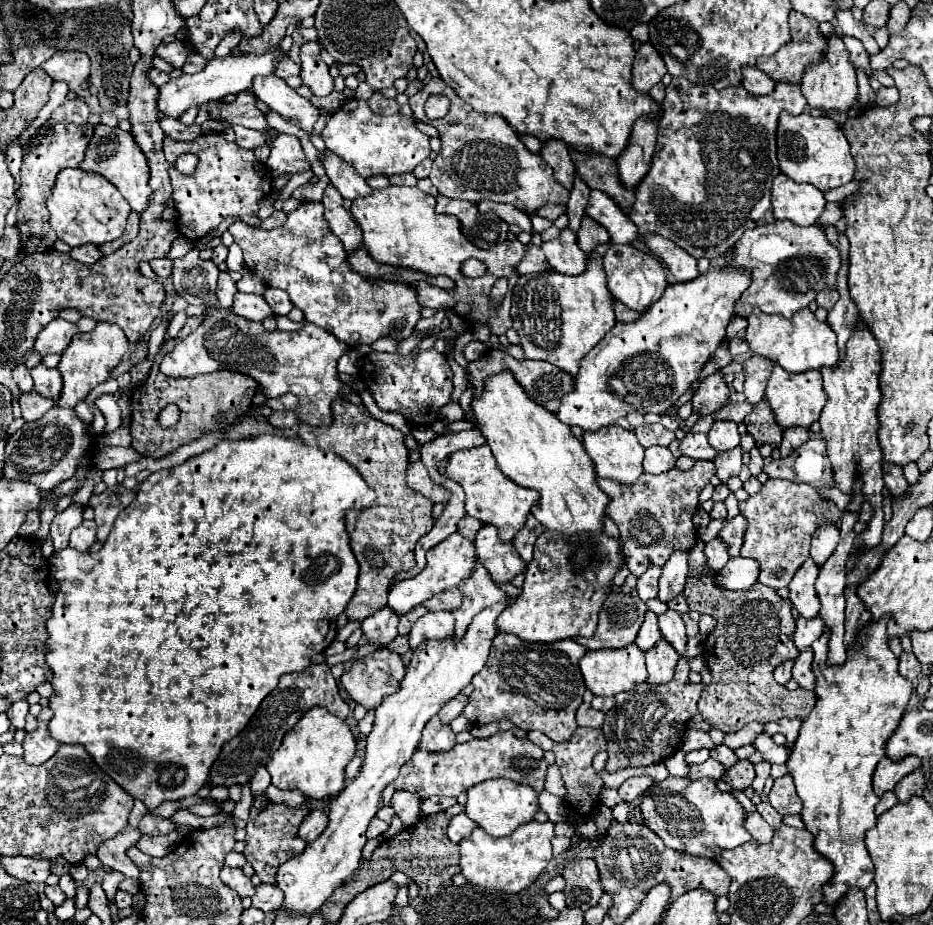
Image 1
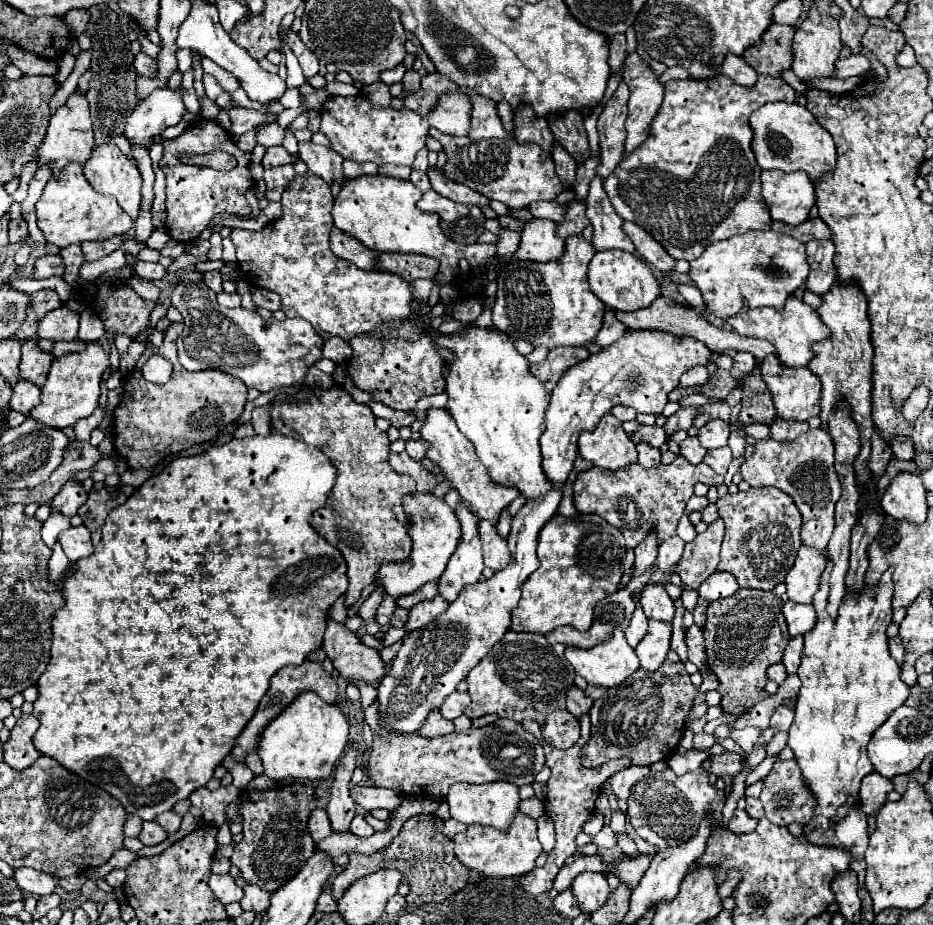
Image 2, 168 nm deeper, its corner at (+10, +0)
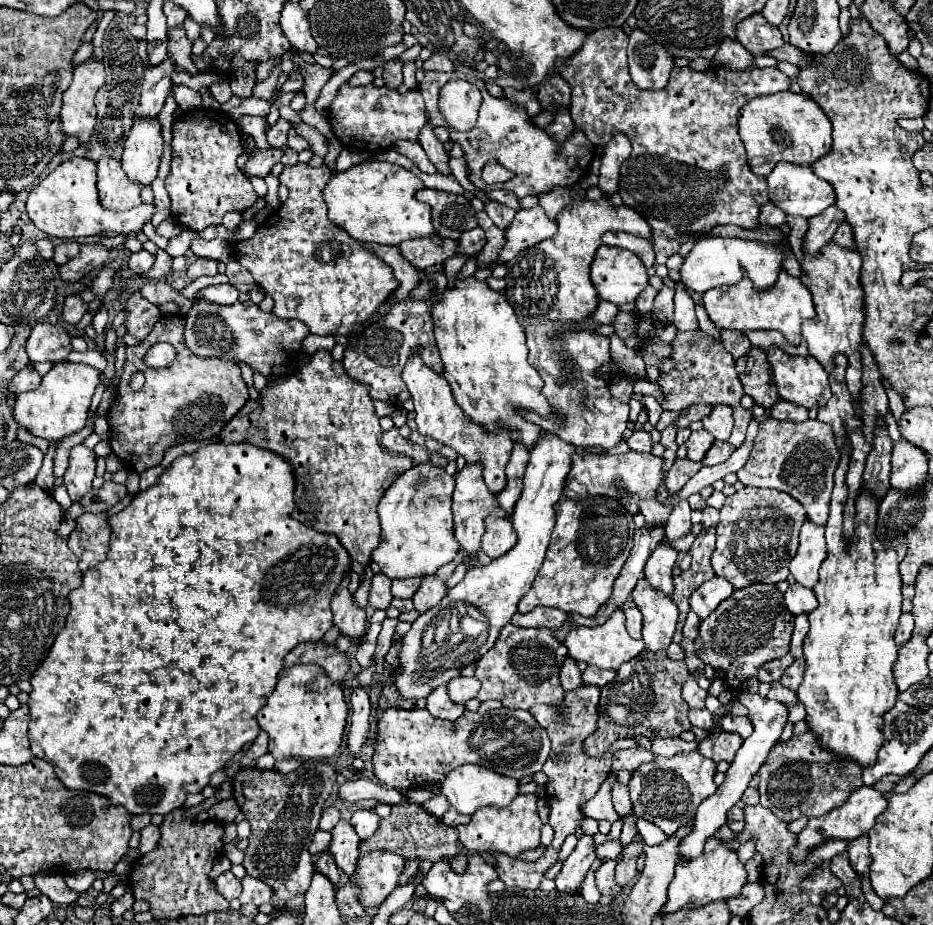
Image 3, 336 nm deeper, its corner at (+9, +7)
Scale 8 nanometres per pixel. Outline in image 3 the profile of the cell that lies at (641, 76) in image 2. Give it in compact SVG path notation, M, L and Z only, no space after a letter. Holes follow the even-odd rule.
M634 29L628 43L628 65L630 77L638 89L660 91L668 83L674 57L644 31Z

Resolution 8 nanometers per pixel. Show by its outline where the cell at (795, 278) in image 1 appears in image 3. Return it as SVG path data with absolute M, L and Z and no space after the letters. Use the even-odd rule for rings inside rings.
M708 237L708 239L700 239L692 247L692 251L684 257L684 263L680 267L680 277L690 291L698 291L698 293L704 293L712 287L738 283L740 275L750 277L756 291L766 291L776 283L778 273L782 271L782 263L788 255L790 249L784 243L772 245L772 243L748 241L740 237Z

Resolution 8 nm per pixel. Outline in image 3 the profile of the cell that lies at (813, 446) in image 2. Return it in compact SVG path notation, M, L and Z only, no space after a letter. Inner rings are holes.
M766 419L760 423L750 459L736 475L744 485L780 489L792 495L806 509L810 523L826 525L838 459L840 453L830 425L816 419L808 419L804 423Z

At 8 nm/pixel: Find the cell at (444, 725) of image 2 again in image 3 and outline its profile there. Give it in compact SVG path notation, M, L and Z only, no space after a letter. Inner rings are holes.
M438 687L430 693L428 697L428 705L426 709L430 711L432 717L436 719L446 719L446 721L456 721L462 713L464 713L464 705L458 705L458 703L452 703L446 689Z

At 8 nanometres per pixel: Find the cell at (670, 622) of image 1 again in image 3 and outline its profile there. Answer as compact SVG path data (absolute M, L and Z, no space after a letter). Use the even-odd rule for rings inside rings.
M666 541L654 549L644 569L646 581L652 585L652 589L664 595L672 595L672 589L674 589L672 587L672 567L676 559L678 559L678 551L672 549Z

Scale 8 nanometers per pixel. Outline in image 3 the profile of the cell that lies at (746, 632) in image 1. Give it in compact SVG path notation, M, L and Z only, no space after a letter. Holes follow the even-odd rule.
M750 585L746 589L736 589L730 599L724 599L700 623L700 637L704 641L700 659L714 669L720 669L732 695L740 695L742 691L736 689L740 689L748 679L758 677L758 671L764 663L788 653L792 627L794 615L786 611L782 593L776 589L776 585Z

